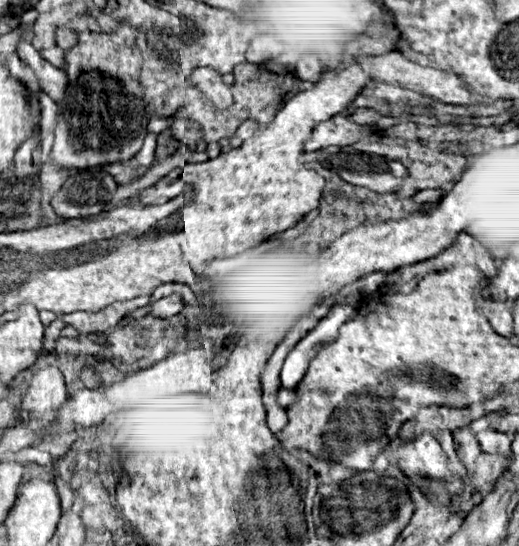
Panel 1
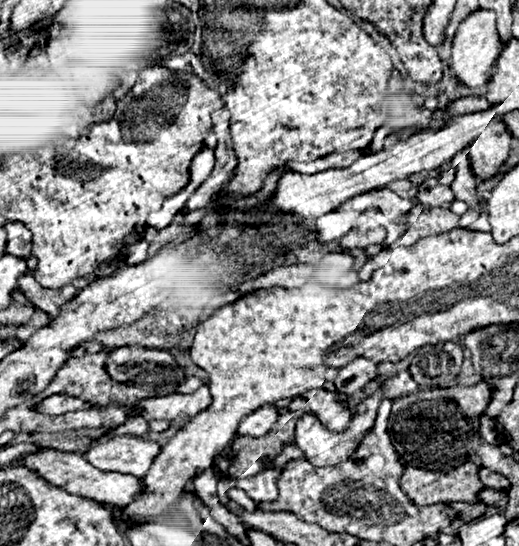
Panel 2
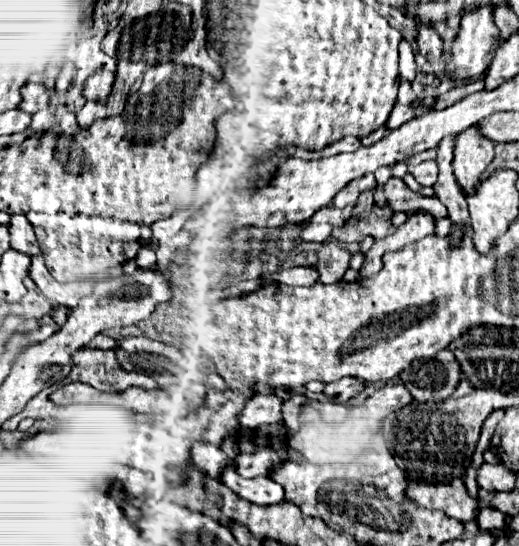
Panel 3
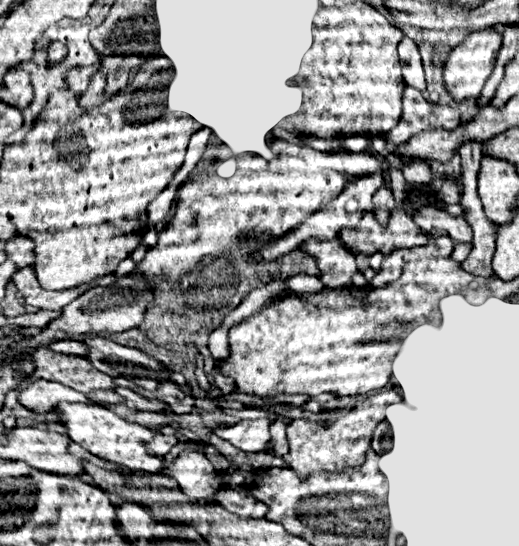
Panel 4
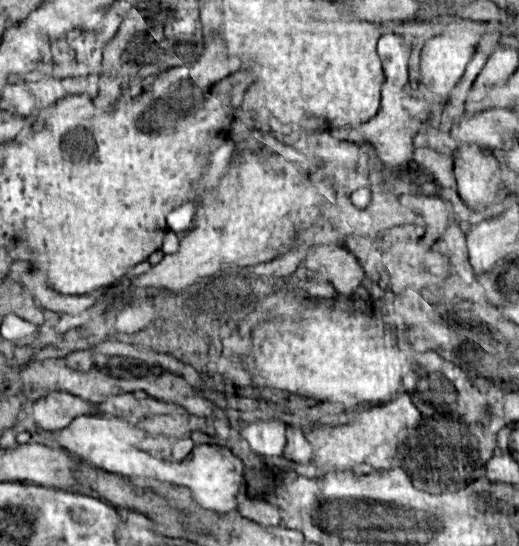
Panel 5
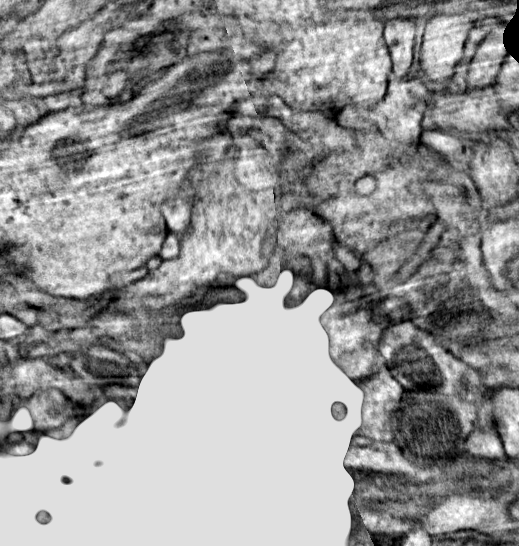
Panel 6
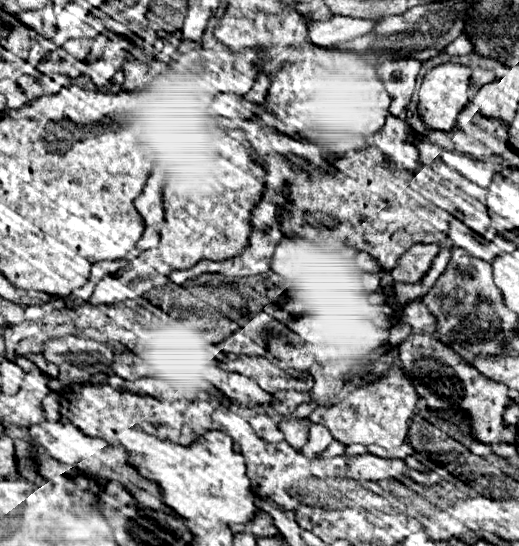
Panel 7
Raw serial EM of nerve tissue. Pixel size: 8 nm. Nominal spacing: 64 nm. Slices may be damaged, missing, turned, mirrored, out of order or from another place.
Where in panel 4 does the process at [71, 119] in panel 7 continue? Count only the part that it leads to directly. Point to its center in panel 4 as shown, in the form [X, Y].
[89, 188]

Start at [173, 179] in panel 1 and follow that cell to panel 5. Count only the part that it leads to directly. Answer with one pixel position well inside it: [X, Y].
[329, 410]

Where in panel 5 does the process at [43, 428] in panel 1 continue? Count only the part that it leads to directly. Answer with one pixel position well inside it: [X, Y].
[477, 178]

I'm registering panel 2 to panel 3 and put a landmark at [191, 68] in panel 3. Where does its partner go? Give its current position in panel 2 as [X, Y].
[188, 69]

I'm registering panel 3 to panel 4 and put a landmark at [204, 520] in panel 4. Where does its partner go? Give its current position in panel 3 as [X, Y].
[221, 511]

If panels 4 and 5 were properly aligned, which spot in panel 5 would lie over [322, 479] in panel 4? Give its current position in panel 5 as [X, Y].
[340, 486]

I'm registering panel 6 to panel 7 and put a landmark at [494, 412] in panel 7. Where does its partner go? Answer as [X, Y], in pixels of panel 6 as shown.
[474, 403]

